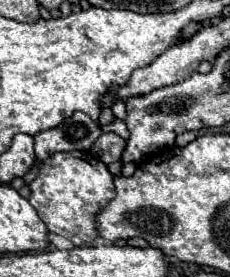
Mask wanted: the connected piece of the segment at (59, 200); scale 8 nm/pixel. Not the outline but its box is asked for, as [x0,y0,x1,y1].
[29,151,113,247]

